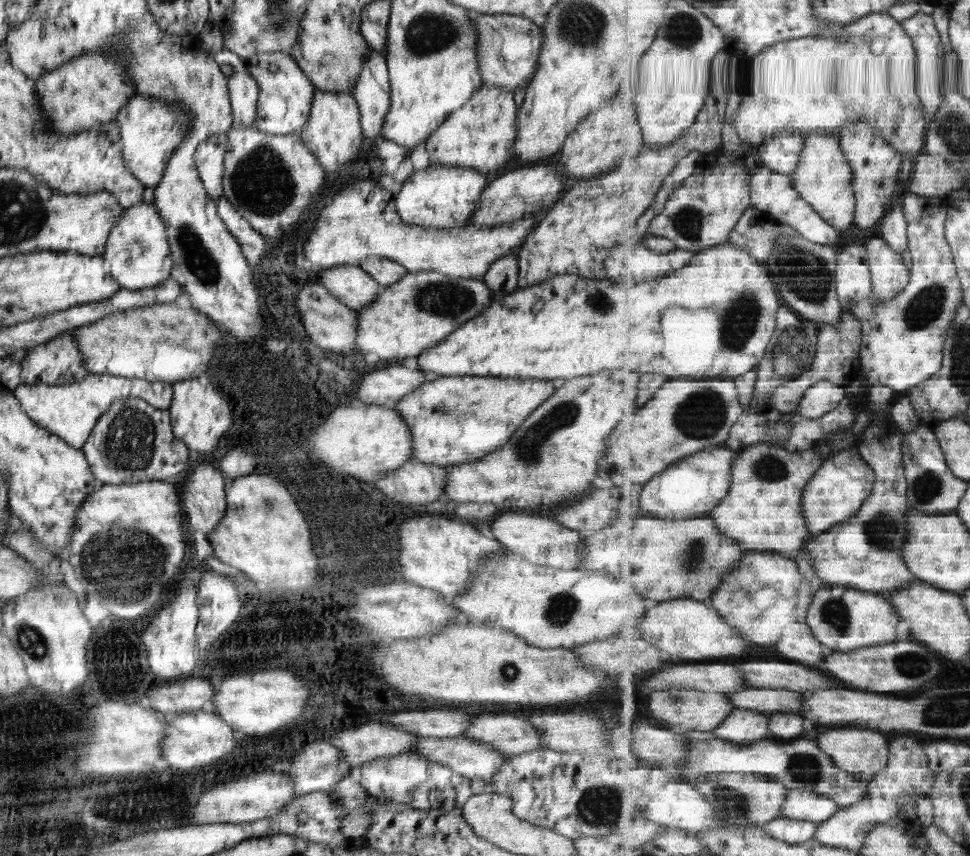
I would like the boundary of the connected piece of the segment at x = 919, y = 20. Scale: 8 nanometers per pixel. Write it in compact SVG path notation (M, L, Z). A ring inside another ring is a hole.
M919 11L902 23L915 38L915 46L919 50L919 94L923 98L923 106L927 106L926 118L933 122L946 101L941 91L941 34L935 18L925 12Z

